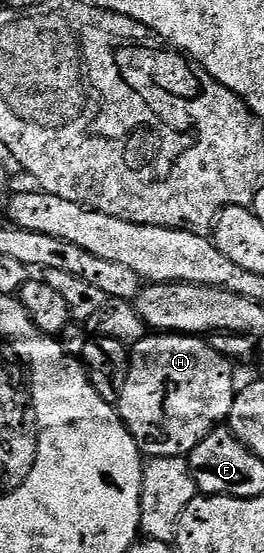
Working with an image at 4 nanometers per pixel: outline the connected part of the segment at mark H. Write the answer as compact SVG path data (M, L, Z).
M151 333L129 351L125 389L117 393L117 410L124 425L135 438L140 452L147 457L190 456L193 448L230 416L237 394L233 364L211 348L206 338L178 333Z

